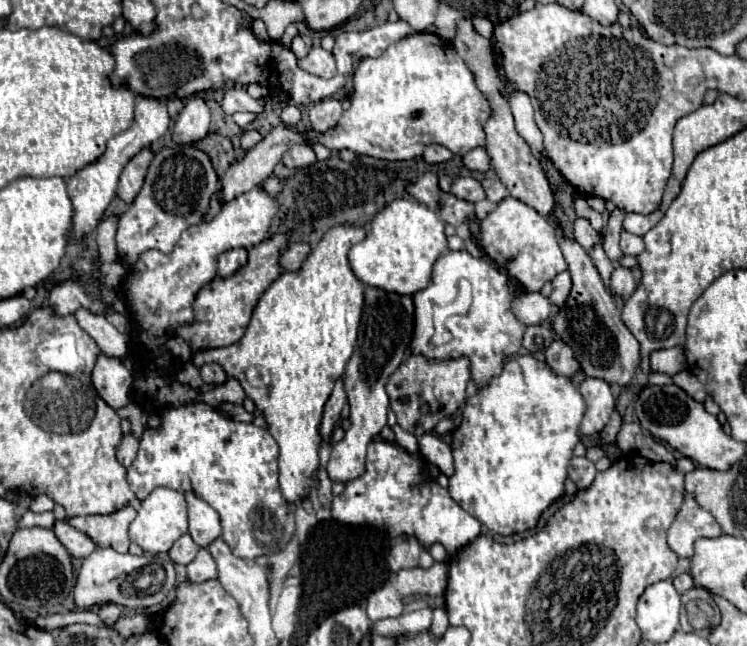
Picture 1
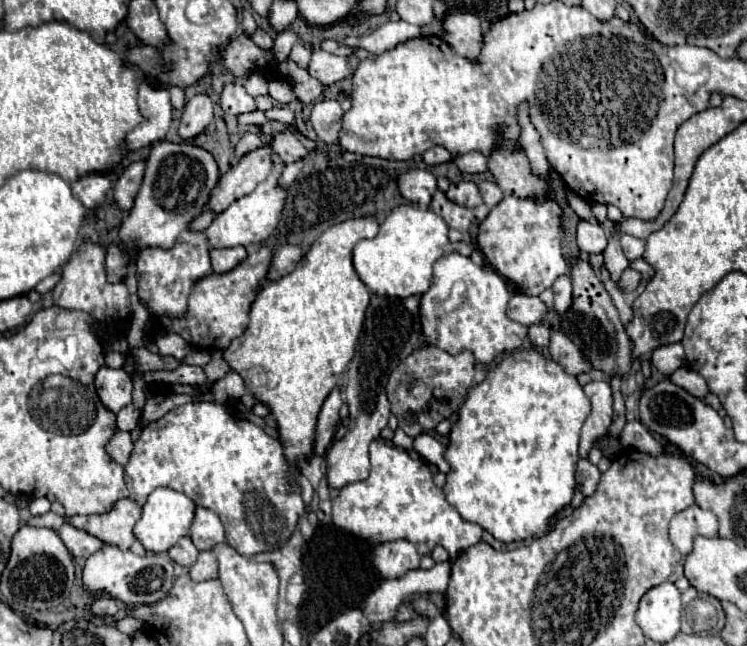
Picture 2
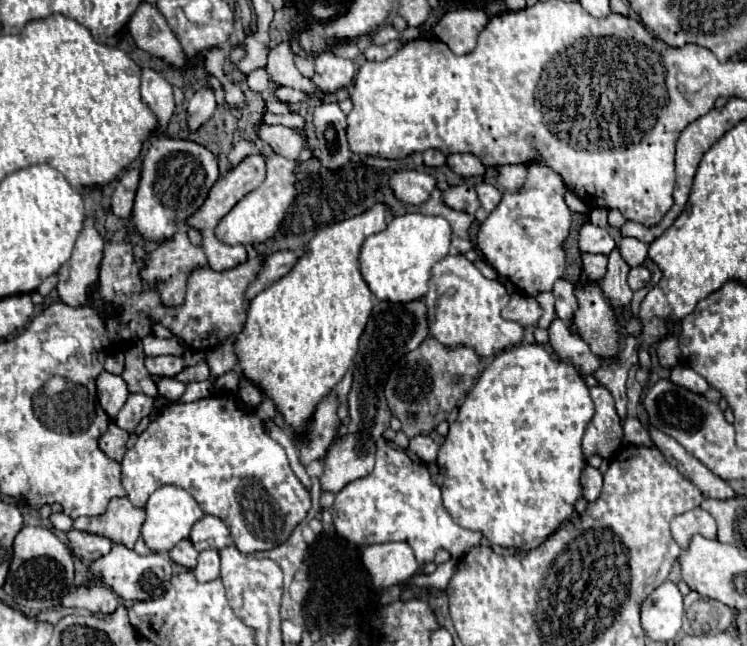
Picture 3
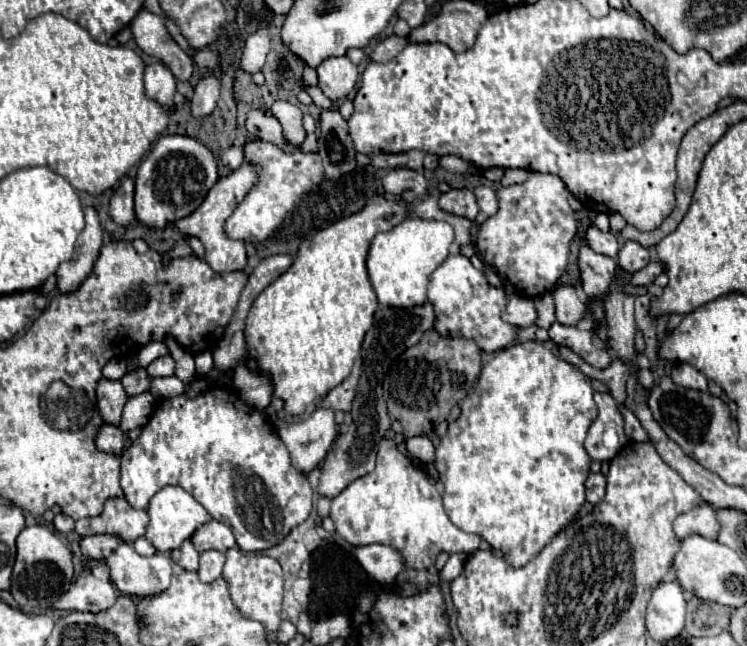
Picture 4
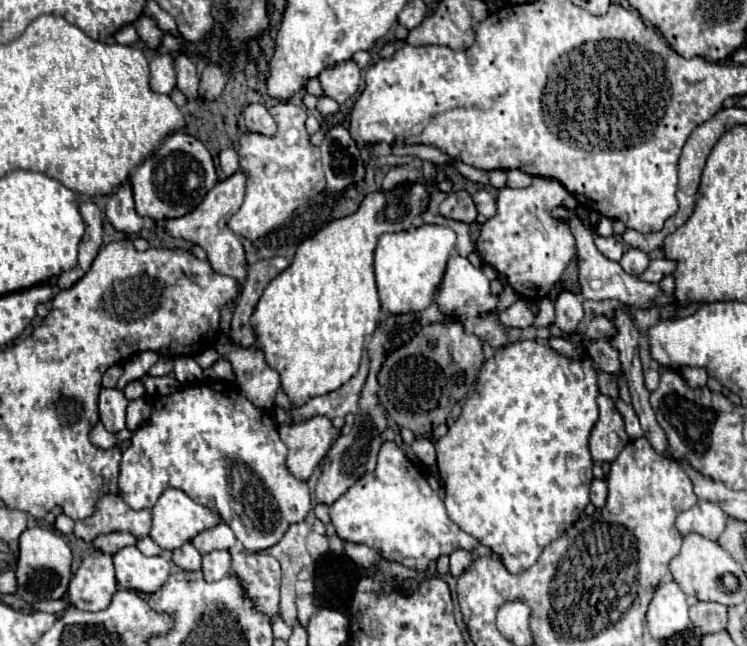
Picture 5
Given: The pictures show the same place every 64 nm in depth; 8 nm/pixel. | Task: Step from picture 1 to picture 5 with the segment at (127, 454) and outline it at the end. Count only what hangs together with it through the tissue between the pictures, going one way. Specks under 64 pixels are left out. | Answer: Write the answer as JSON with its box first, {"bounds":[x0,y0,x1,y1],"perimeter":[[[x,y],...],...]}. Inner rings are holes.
{"bounds":[90,422,116,450],"perimeter":[[[98,422],[98,424],[92,428],[90,440],[92,440],[92,444],[94,444],[96,448],[104,448],[104,450],[116,446],[116,436],[110,434],[110,432],[104,428],[102,422]]]}

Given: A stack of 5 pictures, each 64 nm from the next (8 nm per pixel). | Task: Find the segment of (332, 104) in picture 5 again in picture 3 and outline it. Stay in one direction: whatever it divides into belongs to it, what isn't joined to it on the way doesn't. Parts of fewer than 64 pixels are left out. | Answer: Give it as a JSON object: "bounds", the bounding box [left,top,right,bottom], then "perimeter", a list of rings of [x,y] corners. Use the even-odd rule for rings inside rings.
{"bounds":[266,42,324,100],"perimeter":[[[282,42],[276,48],[270,50],[268,54],[268,64],[266,64],[266,72],[270,74],[270,78],[282,86],[290,86],[290,88],[298,88],[306,94],[310,94],[316,100],[324,100],[324,92],[320,92],[320,88],[316,88],[316,84],[312,84],[312,80],[306,80],[294,60],[292,60],[292,52],[290,52],[290,44]]]}

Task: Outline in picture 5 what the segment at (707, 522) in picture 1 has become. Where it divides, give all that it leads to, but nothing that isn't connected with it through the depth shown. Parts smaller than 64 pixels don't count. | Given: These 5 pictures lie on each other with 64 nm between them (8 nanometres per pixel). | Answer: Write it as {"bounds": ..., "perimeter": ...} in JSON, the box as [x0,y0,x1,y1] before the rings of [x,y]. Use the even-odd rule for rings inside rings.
{"bounds":[676,500,728,540],"perimeter":[[[698,500],[690,510],[682,512],[676,518],[676,528],[682,534],[696,532],[710,540],[718,540],[726,524],[728,524],[728,514],[718,504],[712,504],[708,500]]]}

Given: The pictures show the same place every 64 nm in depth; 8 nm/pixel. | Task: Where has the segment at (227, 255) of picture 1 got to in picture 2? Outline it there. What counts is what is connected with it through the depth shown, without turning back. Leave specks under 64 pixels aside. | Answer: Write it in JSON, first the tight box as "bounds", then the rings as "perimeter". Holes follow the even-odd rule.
{"bounds":[210,246,246,272],"perimeter":[[[242,246],[236,248],[210,248],[210,260],[214,272],[228,272],[238,266],[246,258],[246,250]]]}

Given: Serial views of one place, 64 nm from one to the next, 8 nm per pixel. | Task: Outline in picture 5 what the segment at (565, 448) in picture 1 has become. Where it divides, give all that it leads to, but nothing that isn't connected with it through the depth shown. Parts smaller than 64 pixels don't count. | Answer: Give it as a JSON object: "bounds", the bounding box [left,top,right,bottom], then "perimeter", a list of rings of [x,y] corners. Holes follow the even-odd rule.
{"bounds":[436,340,598,574],"perimeter":[[[522,340],[522,342],[514,342],[508,346],[502,346],[496,350],[496,354],[484,362],[478,382],[476,382],[476,390],[472,392],[472,396],[464,402],[462,406],[462,414],[460,420],[454,422],[454,426],[450,426],[448,434],[444,436],[444,440],[440,440],[436,444],[436,454],[438,454],[438,470],[440,476],[444,480],[444,504],[448,510],[450,520],[454,520],[464,532],[468,532],[470,536],[474,536],[480,544],[488,546],[492,552],[496,552],[502,560],[502,564],[508,568],[508,572],[518,574],[528,570],[532,564],[536,564],[538,556],[542,554],[542,550],[556,540],[562,532],[566,532],[584,512],[584,508],[590,504],[590,482],[592,482],[592,456],[590,456],[590,448],[588,448],[588,436],[598,420],[598,368],[594,366],[592,358],[587,352],[583,352],[580,360],[568,358],[558,354],[556,350],[552,350],[546,344],[540,344],[536,340]]]}

